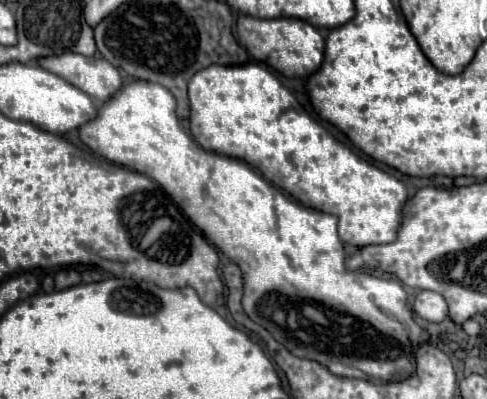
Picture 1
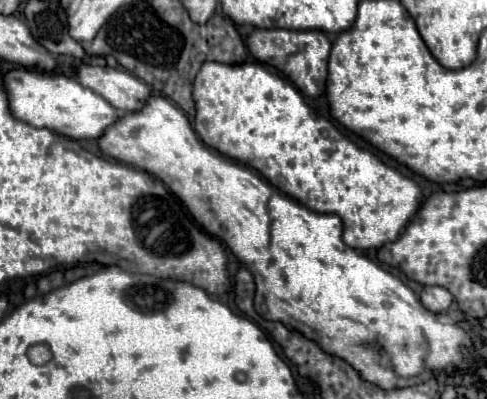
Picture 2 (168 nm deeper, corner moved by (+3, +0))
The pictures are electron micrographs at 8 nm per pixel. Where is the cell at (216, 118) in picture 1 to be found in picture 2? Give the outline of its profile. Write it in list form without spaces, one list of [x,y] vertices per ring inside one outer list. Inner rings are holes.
[[[205,62],[193,82],[193,102],[197,108],[193,124],[195,132],[209,148],[215,148],[221,154],[261,172],[271,186],[291,196],[305,208],[337,214],[343,220],[343,242],[351,248],[381,248],[385,242],[397,240],[405,224],[417,212],[421,190],[413,180],[383,164],[375,154],[359,150],[327,118],[315,114],[315,110],[305,104],[299,90],[260,63],[231,66]]]

